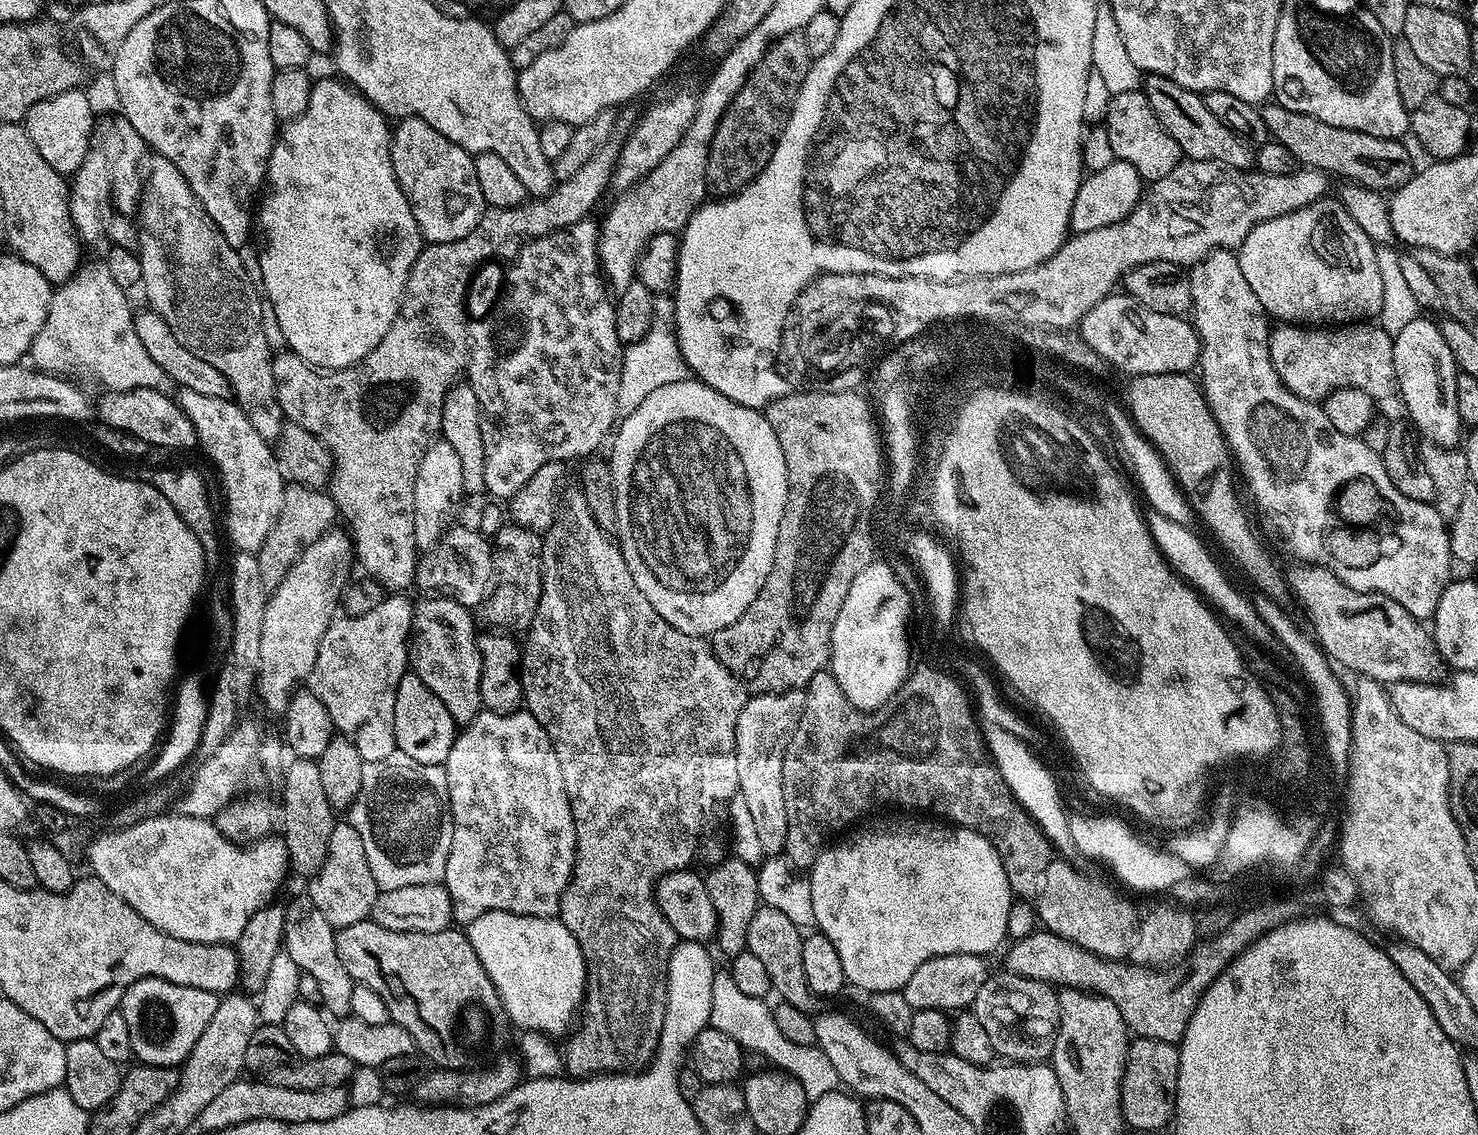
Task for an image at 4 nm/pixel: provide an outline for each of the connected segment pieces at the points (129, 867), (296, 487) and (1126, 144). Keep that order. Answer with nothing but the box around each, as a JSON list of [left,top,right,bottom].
[[88,812,290,944],[256,483,338,590],[1104,91,1182,182]]

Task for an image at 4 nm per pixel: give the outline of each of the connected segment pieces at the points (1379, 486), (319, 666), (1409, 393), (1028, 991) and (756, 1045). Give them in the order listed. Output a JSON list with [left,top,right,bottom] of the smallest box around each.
[[1190,250,1453,622],[306,594,413,764],[1392,319,1462,448],[970,970,1060,1062],[709,971,841,1101]]

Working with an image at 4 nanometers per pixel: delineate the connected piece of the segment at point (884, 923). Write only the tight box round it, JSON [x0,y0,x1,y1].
[806,818,1014,994]

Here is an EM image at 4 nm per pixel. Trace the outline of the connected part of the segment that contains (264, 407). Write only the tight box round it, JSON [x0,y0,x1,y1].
[138,155,286,442]

